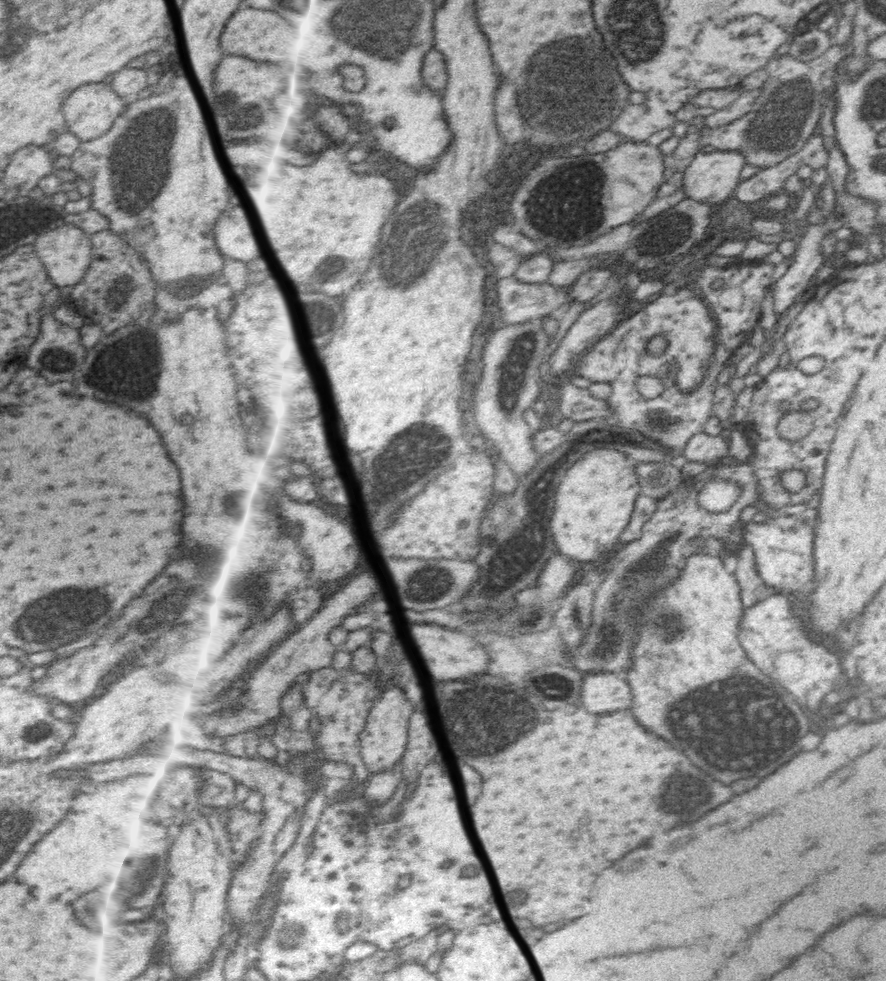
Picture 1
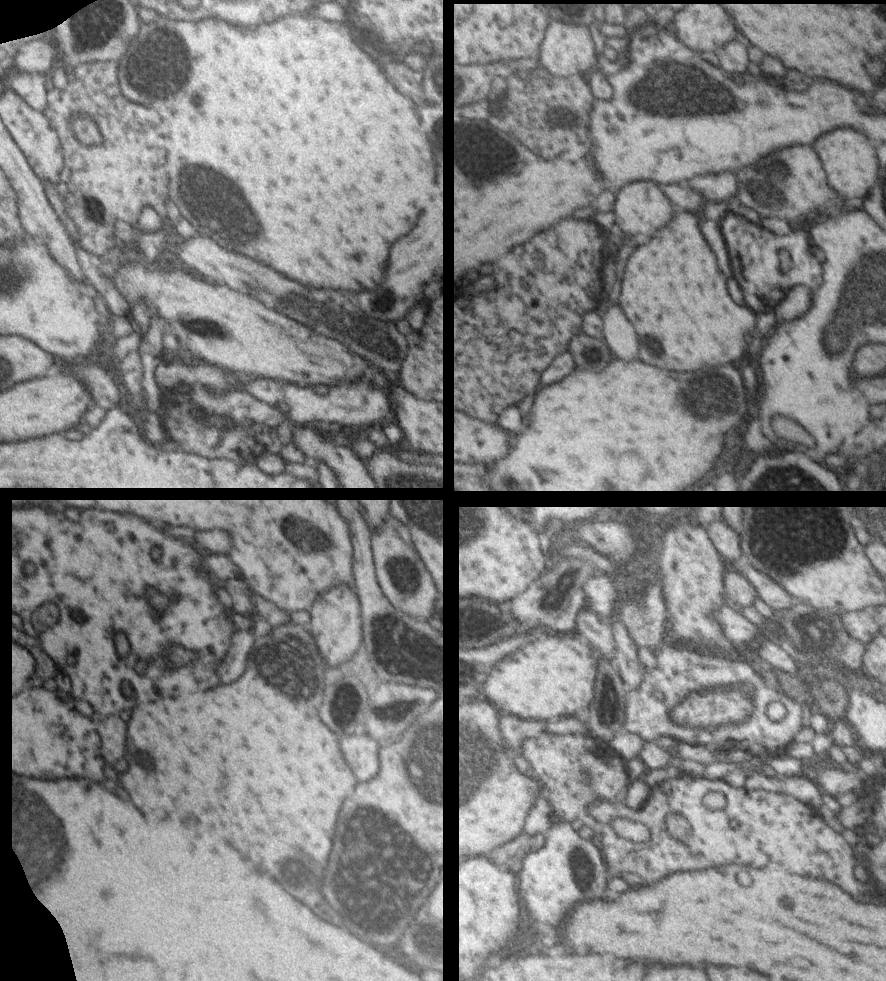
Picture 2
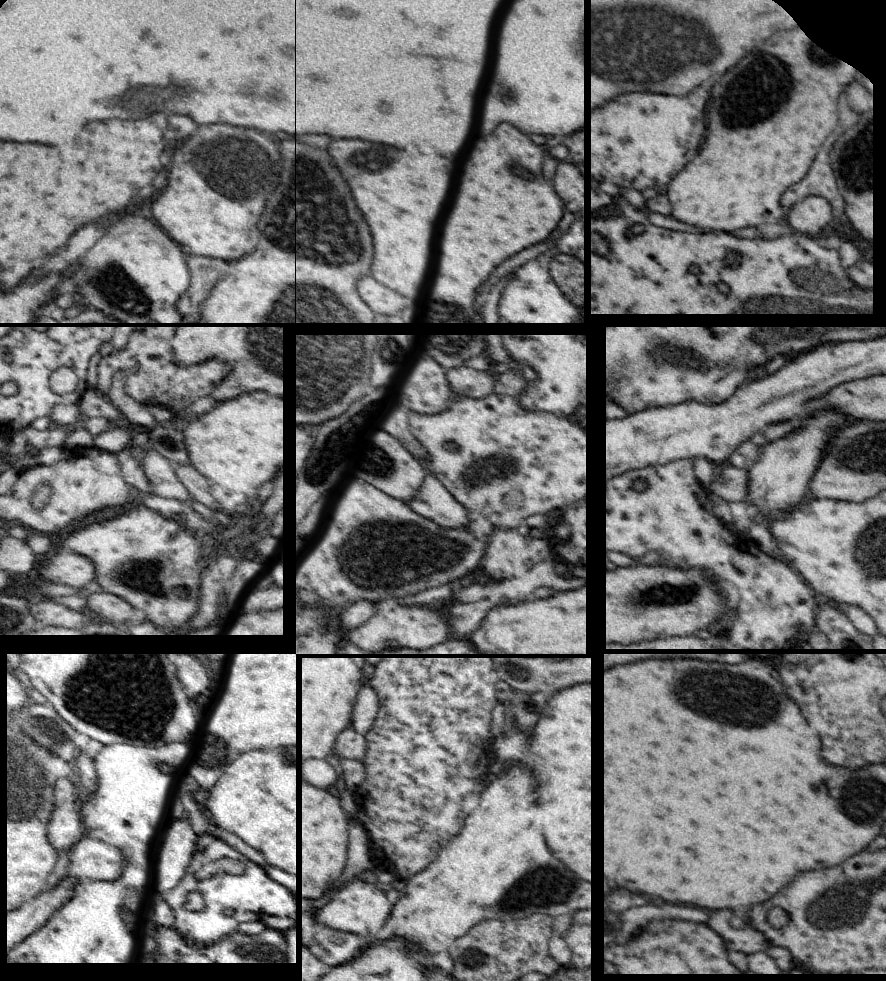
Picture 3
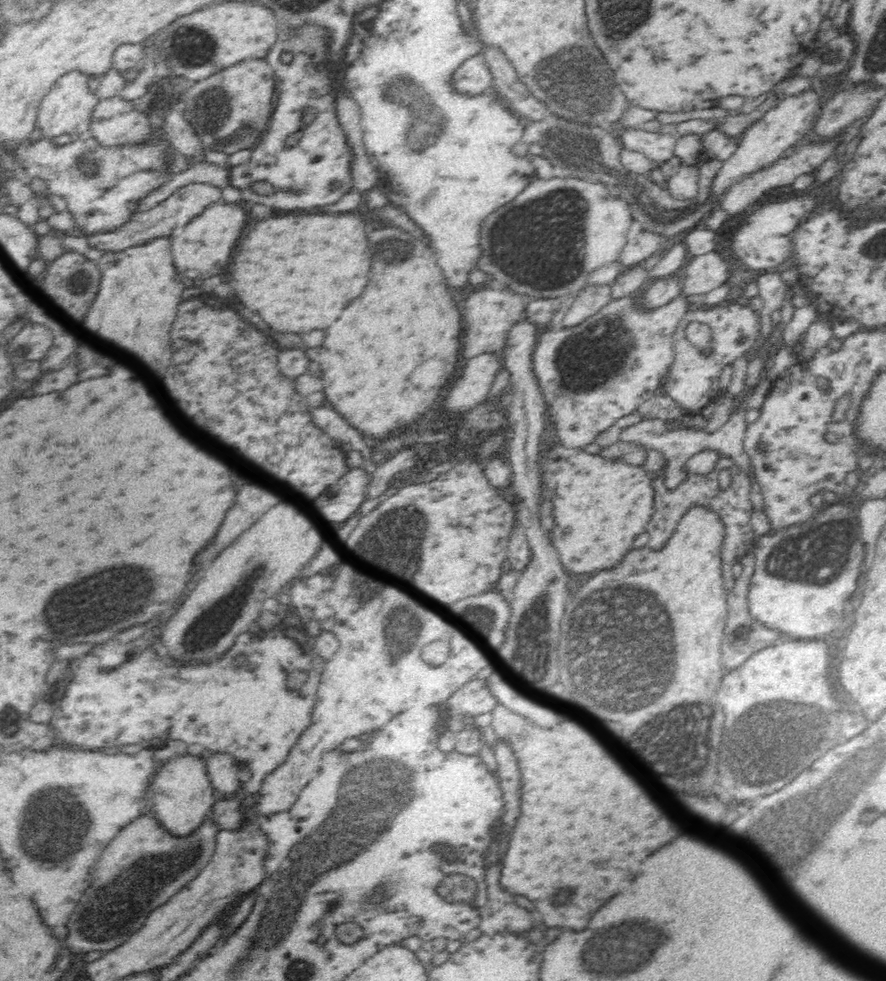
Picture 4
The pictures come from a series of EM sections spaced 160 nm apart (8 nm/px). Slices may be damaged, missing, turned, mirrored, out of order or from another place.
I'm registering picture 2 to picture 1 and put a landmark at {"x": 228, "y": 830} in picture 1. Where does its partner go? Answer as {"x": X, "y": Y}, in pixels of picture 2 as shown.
{"x": 51, "y": 425}

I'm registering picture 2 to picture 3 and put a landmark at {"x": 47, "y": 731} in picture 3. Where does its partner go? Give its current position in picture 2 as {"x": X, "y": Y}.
{"x": 880, "y": 523}

